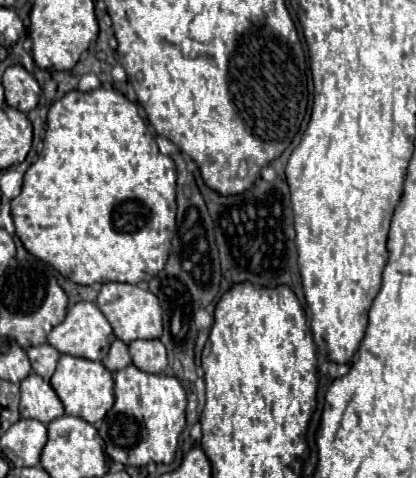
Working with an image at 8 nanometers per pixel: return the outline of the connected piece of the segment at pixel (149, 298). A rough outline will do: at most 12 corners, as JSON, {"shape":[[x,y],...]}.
{"shape":[[106,282],[96,298],[124,344],[160,338],[162,307],[150,290]]}

